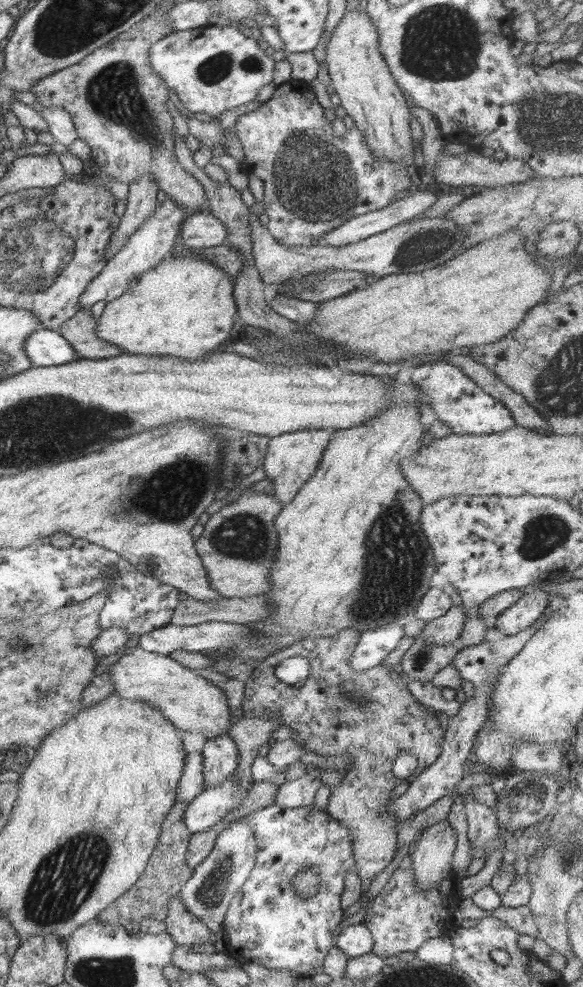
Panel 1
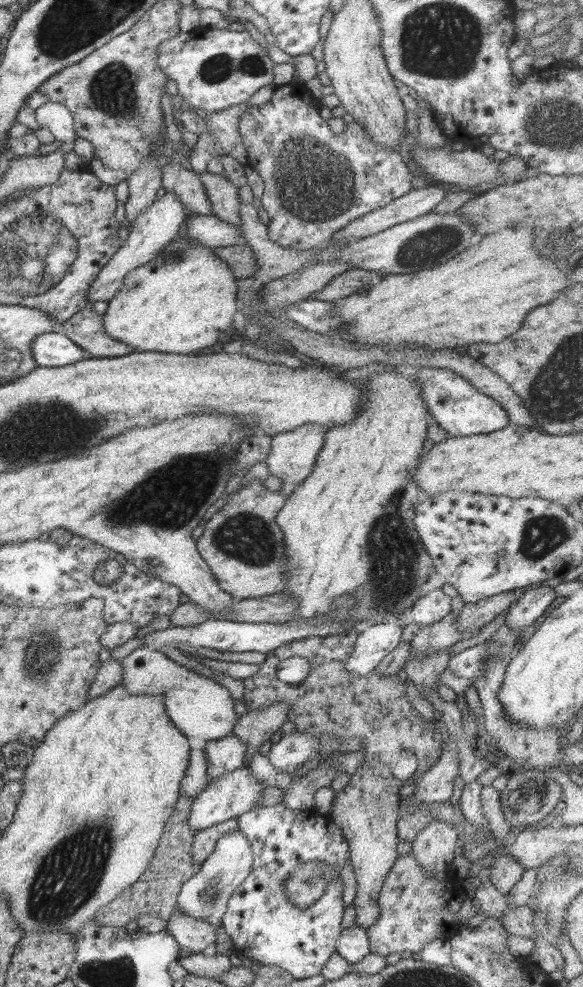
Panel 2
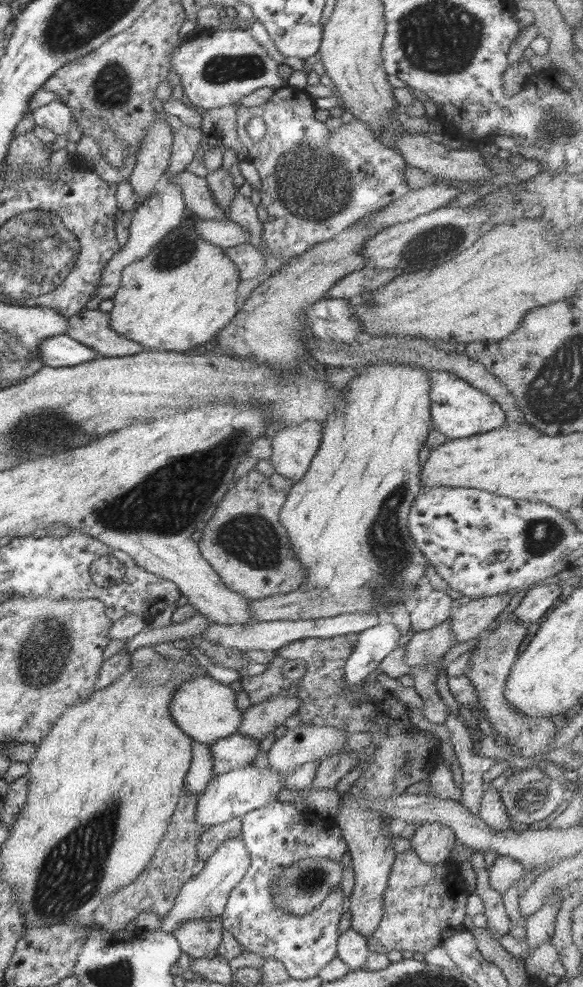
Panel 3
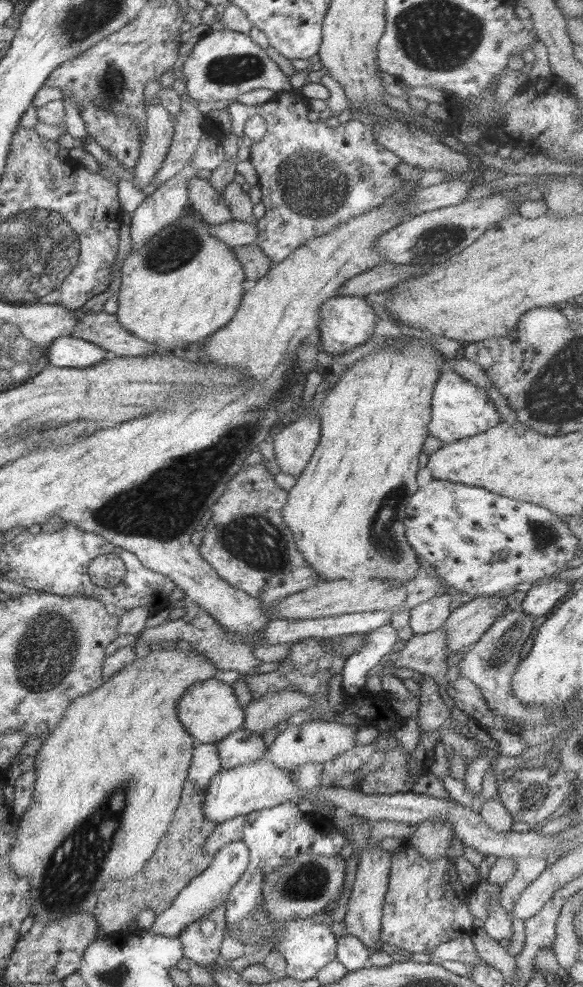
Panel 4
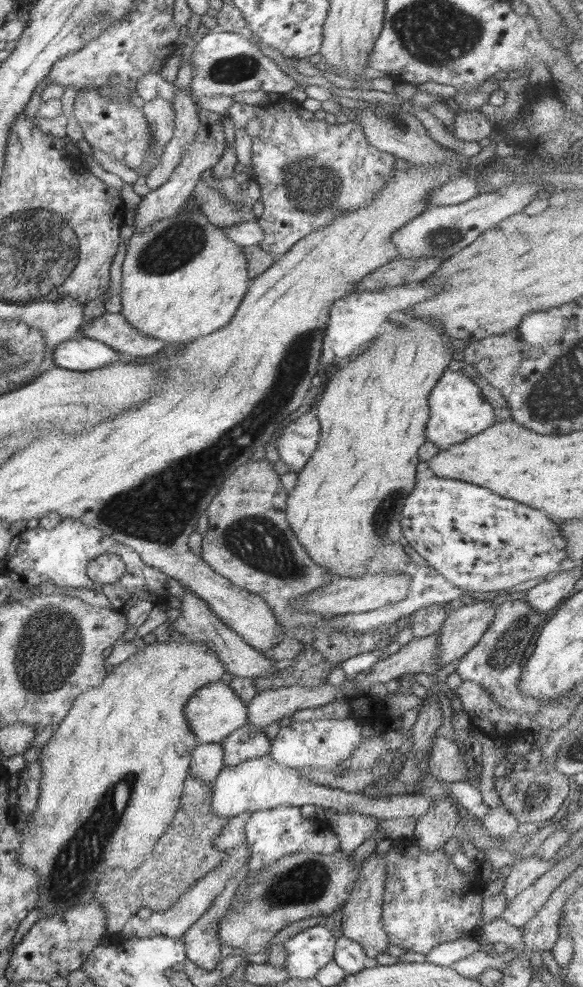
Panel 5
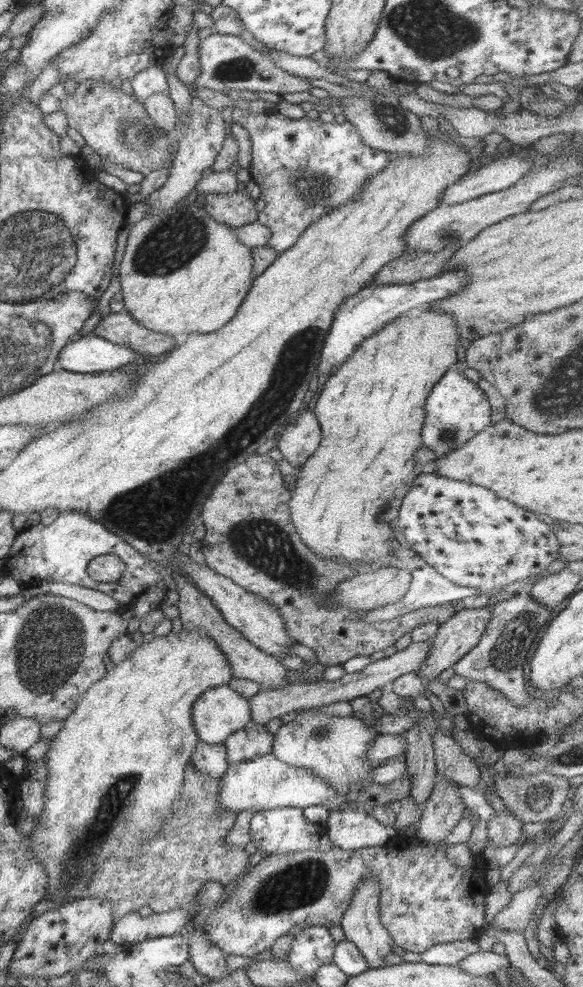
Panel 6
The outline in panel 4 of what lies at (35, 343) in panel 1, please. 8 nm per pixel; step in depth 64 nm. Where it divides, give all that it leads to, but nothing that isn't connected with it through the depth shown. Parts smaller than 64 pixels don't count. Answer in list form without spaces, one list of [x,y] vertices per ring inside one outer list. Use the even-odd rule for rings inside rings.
[[[74,337],[58,338],[46,351],[49,365],[57,368],[84,369],[114,357],[104,348]]]

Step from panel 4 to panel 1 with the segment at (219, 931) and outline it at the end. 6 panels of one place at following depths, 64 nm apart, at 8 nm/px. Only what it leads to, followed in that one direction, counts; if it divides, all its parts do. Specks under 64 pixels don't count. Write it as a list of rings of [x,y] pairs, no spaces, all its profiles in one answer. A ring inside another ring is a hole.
[[[179,895],[170,898],[167,918],[164,920],[168,934],[184,947],[202,946],[213,941],[214,934],[209,927],[193,916],[185,907]]]

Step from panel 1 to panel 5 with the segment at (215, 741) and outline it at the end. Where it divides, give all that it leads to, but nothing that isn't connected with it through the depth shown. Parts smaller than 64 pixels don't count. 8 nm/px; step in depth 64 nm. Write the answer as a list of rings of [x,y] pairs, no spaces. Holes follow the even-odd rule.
[[[250,723],[229,734],[222,742],[224,766],[236,766],[244,761],[268,755],[271,748],[270,738],[263,729]]]

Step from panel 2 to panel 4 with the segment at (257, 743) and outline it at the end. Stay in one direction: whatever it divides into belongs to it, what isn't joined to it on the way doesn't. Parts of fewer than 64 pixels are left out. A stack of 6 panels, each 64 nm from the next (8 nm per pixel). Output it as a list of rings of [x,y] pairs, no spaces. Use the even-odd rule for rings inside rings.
[[[298,690],[270,692],[253,699],[244,707],[244,724],[242,727],[263,734],[269,728],[281,727],[285,721],[298,710],[306,710],[314,704],[314,693],[308,695]]]

